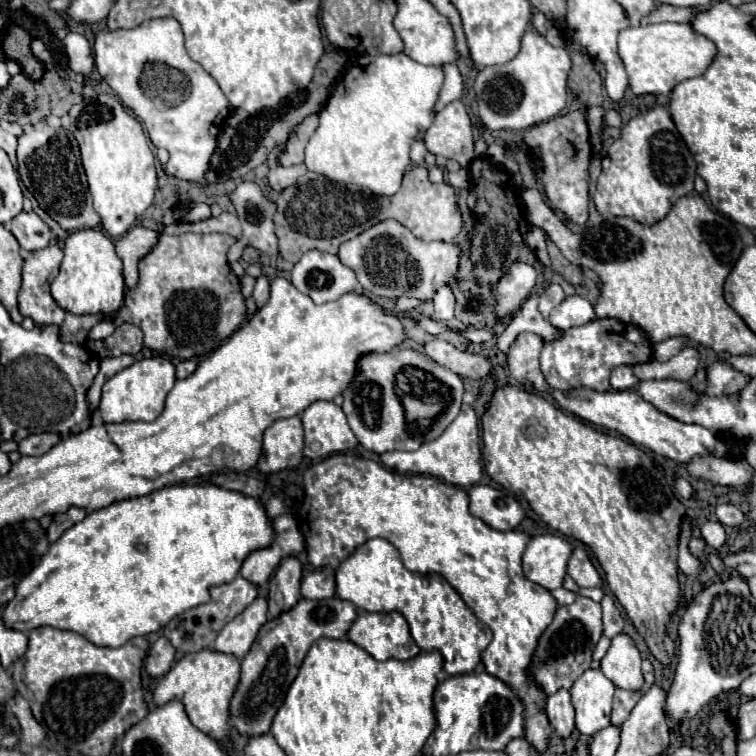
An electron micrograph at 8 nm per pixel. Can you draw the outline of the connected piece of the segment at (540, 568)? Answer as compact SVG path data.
M536 535L524 553L524 575L554 591L562 587L566 577L566 565L572 557L572 543L562 535Z

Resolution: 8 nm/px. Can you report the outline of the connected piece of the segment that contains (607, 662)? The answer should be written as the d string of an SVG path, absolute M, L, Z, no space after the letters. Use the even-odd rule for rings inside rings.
M618 635L602 659L602 673L620 689L640 691L644 677L640 671L640 653L628 635Z

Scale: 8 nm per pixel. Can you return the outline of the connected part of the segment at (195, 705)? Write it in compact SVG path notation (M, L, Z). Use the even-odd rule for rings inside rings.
M202 649L198 653L186 653L174 667L158 681L154 689L154 703L164 705L172 699L180 699L186 707L190 721L214 739L226 739L230 733L228 727L228 705L234 695L234 689L240 679L240 661L234 655Z

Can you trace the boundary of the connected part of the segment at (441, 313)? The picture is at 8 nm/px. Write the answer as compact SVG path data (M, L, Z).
M442 287L434 295L434 319L436 321L452 321L456 309L456 297L450 287Z

